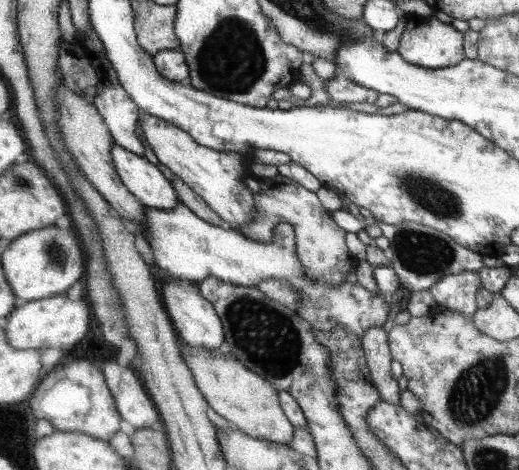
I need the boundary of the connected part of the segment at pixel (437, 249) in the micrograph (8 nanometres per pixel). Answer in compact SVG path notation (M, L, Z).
M348 210L334 211L334 221L350 233L358 233L371 223L377 224L382 230L382 235L389 239L391 244L391 267L398 276L402 287L410 292L429 290L441 277L446 275L458 275L458 273L466 271L478 273L485 267L482 262L483 255L458 245L449 235L419 223L404 221L398 223L398 225L390 225L371 218L360 220Z

